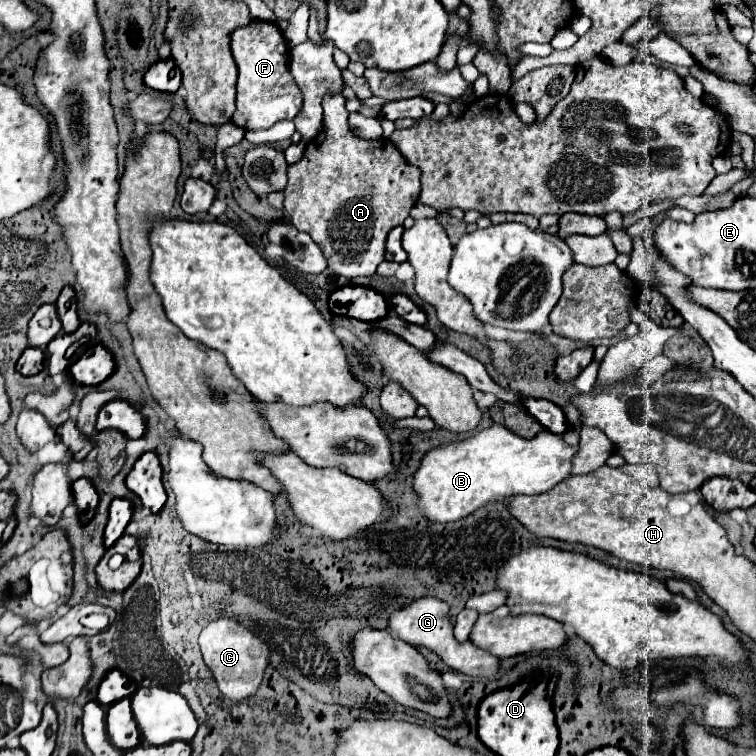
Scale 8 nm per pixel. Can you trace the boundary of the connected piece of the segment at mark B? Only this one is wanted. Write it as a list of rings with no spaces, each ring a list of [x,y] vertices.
[[[500,424],[478,430],[470,438],[436,446],[422,456],[412,476],[418,510],[430,522],[456,522],[500,498],[548,492],[570,476],[570,460],[576,450],[576,446],[564,444],[562,436],[548,430],[532,440],[520,438]]]

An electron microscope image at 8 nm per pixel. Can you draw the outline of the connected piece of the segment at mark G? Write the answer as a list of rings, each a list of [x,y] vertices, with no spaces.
[[[432,596],[418,598],[412,604],[408,604],[406,608],[394,612],[394,616],[390,616],[390,620],[388,620],[388,628],[396,636],[400,636],[400,640],[404,640],[412,646],[426,646],[426,648],[434,650],[448,668],[464,672],[466,676],[472,676],[478,680],[490,680],[500,666],[500,660],[496,656],[492,656],[480,648],[474,648],[472,642],[456,642],[454,640],[452,624],[448,618],[448,604],[444,600],[436,600]]]

